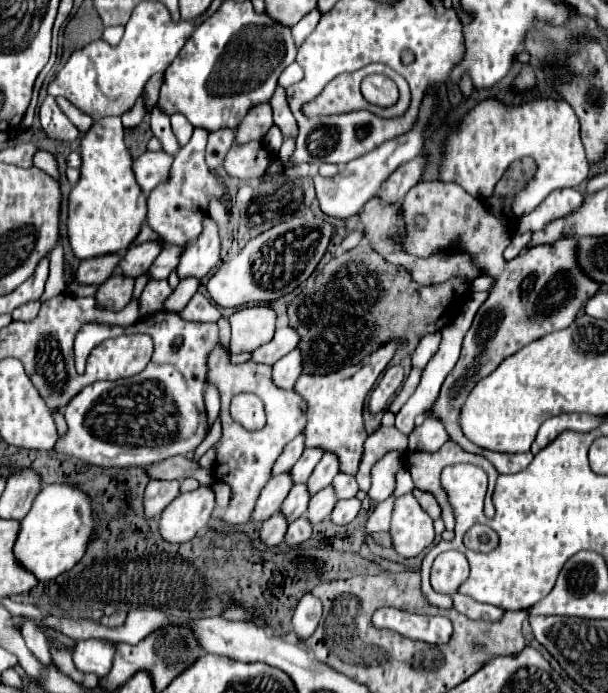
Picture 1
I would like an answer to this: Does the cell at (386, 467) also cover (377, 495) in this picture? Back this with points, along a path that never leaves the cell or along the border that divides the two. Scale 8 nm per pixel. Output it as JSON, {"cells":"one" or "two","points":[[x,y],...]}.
{"cells":"one","points":[[378,481]]}

